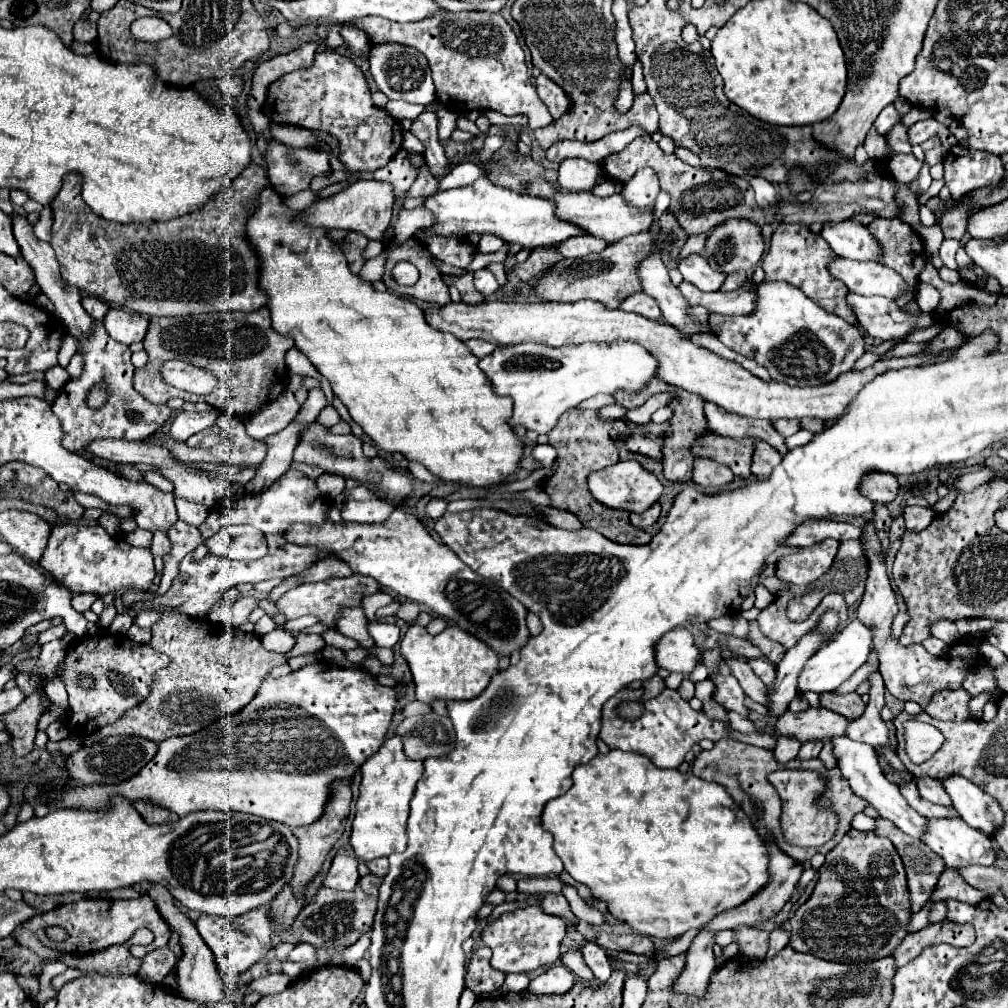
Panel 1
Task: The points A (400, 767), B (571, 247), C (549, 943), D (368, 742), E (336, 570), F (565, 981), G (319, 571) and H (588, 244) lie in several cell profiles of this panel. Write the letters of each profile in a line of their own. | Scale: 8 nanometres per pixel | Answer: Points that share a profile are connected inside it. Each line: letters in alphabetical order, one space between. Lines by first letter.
A
B H
C
D
E G
F

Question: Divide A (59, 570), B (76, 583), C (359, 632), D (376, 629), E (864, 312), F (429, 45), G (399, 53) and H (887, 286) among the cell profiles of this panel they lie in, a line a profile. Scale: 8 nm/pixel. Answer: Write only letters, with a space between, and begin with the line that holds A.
A B
C
D
E
F
G
H

